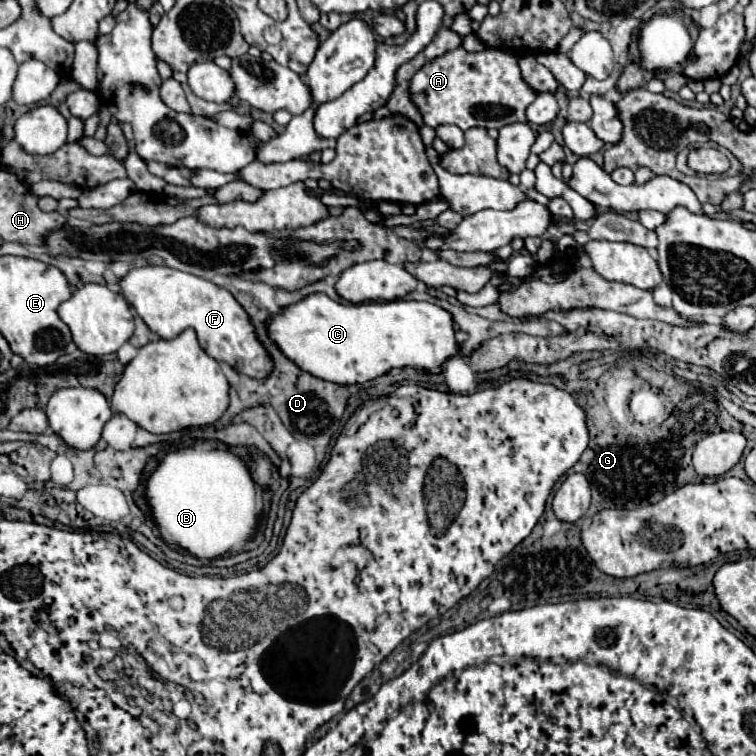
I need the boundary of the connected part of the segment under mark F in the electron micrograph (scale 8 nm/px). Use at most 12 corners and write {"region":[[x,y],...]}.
{"region":[[165,265],[119,285],[159,337],[193,329],[215,361],[273,373],[227,289]]}

